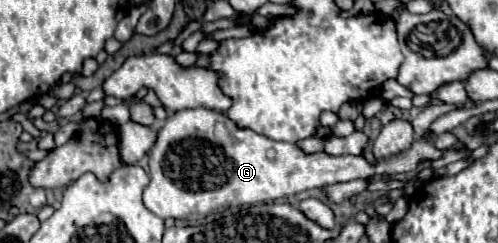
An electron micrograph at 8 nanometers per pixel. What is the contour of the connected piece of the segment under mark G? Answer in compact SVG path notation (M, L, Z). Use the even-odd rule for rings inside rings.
M192 108L192 110L178 110L178 112L174 112L174 114L170 114L170 116L166 118L166 124L164 124L164 128L158 132L156 144L152 146L152 150L150 150L148 156L150 156L150 184L146 186L144 196L142 196L144 206L146 206L148 210L152 210L152 212L154 212L156 216L160 216L160 218L198 220L198 218L204 218L204 216L208 216L208 214L212 214L212 212L218 212L218 210L226 210L226 208L234 208L234 206L242 206L242 204L270 202L270 200L286 198L286 196L292 196L292 194L300 194L300 192L310 190L310 188L324 188L324 186L330 186L330 184L352 182L352 180L358 180L358 178L372 178L372 176L376 176L376 174L380 174L380 176L406 174L406 172L418 170L418 166L420 166L422 162L434 162L434 160L444 158L444 152L438 150L438 148L434 146L434 134L428 132L426 136L418 138L418 140L412 144L412 148L408 148L408 150L404 150L404 152L400 152L400 154L396 154L396 156L390 156L390 158L384 158L384 160L376 160L376 162L368 162L364 156L330 156L330 154L326 154L326 152L306 154L306 152L302 152L294 142L276 142L276 140L268 140L268 138L264 138L264 136L260 136L260 134L256 134L256 132L252 132L252 130L240 130L240 128L238 128L232 120L228 120L222 112L214 112L214 110L208 110L208 108ZM270 148L276 150L276 160L274 160L274 162L270 162L270 160L266 158L266 152L268 152Z

